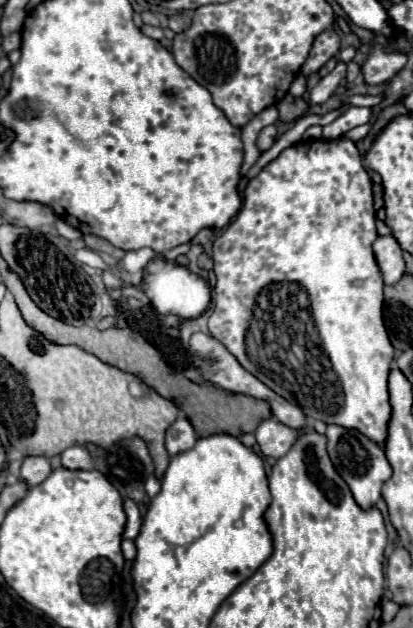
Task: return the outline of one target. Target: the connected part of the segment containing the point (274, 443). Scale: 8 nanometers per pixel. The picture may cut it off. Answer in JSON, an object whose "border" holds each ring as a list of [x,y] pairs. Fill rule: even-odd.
{"border":[[[275,418],[263,420],[255,430],[255,438],[257,438],[257,444],[259,444],[261,452],[265,456],[271,456],[271,458],[285,456],[285,452],[297,440],[297,434],[299,434],[297,430],[287,428],[285,424],[281,424]]]}

